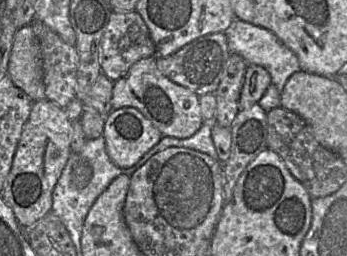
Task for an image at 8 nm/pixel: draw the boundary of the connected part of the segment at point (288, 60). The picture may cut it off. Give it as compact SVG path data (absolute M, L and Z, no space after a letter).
M234 18L225 31L230 53L236 53L244 58L248 64L255 64L265 68L271 77L271 84L281 93L288 78L301 70L297 56L271 31L253 25L249 22Z

